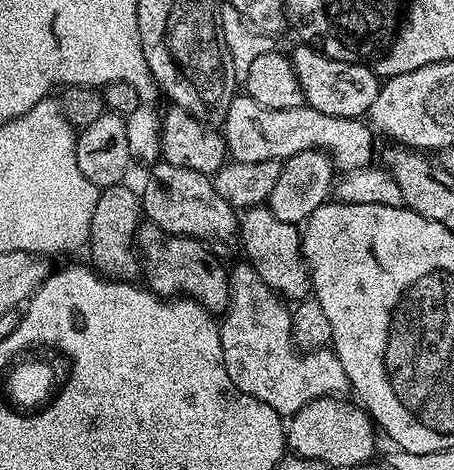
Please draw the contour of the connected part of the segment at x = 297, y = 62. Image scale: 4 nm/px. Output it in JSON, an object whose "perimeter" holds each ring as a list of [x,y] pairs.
{"perimeter":[[[311,45],[300,46],[304,47],[290,51],[290,58],[298,85],[302,85],[305,104],[334,117],[358,119],[367,116],[370,105],[374,105],[374,97],[378,97],[380,92],[381,76],[361,63],[338,61],[326,57],[324,52],[317,51]]]}

